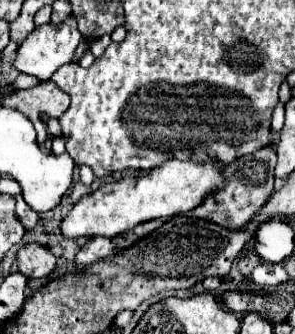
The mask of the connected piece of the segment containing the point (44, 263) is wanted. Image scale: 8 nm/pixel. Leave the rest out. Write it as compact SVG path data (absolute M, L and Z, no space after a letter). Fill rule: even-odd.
M28 243L28 245L22 245L18 249L18 255L16 255L16 261L18 261L18 269L30 277L30 279L36 279L36 277L46 277L54 271L56 267L56 257L52 255L52 251L40 243Z

